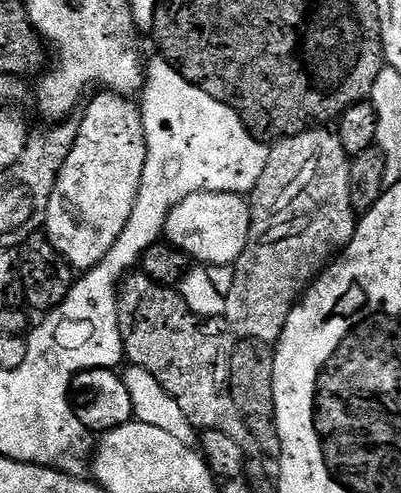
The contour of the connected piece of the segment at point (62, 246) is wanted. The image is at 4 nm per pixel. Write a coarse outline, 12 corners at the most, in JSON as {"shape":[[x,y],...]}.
{"shape":[[97,96],[47,206],[79,273],[121,237],[147,156],[138,106]]}

